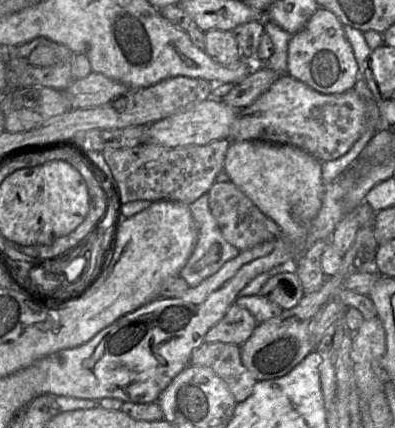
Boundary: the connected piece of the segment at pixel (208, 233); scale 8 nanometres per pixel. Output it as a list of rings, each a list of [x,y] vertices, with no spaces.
[[[208,194],[189,205],[197,227],[197,242],[185,266],[179,273],[190,288],[217,273],[230,260],[235,259],[240,250],[228,243],[212,215]]]

